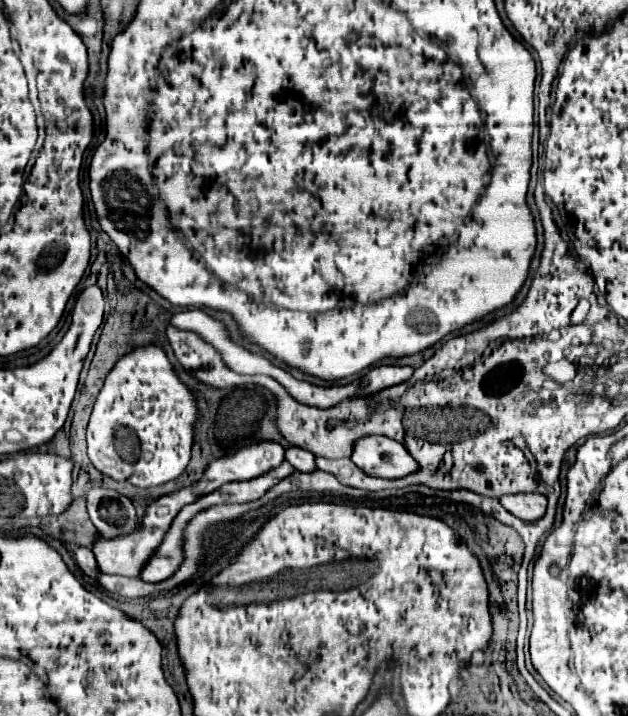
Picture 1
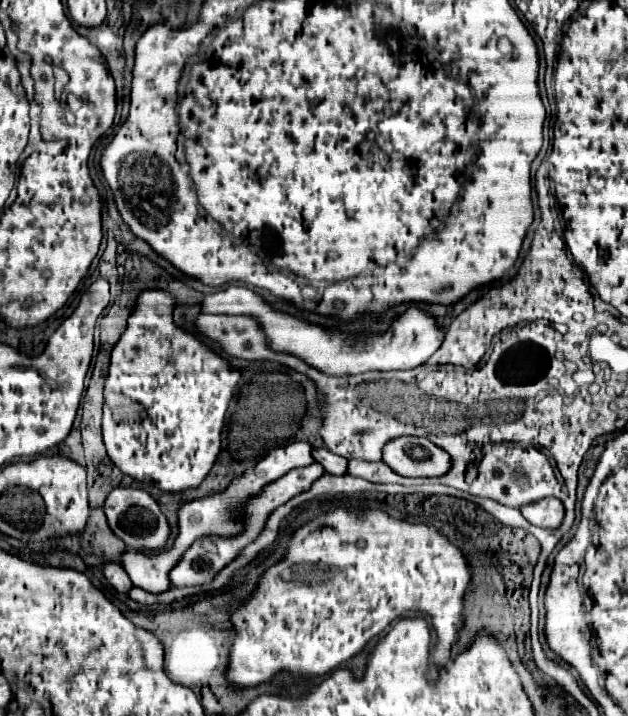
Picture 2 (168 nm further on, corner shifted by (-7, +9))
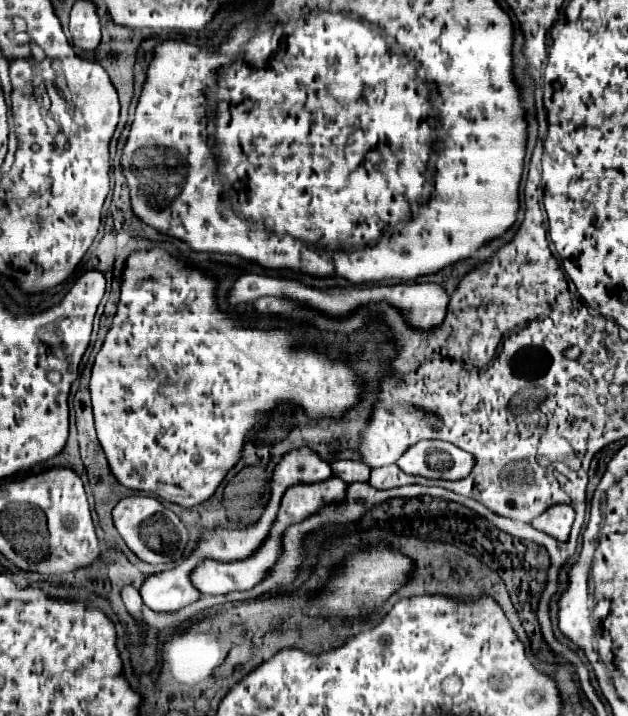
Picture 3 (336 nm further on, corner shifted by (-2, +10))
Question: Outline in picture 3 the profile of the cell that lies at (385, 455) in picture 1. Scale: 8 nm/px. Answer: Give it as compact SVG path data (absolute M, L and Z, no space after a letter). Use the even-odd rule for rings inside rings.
M420 441L412 445L396 463L404 473L428 479L458 481L470 475L476 461L474 455L446 441Z

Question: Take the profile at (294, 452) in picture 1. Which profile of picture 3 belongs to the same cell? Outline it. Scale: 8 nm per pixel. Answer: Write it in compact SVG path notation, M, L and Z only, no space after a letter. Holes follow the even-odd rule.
M334 461L330 467L332 467L334 475L338 475L346 483L368 481L368 477L370 477L370 467L362 461Z

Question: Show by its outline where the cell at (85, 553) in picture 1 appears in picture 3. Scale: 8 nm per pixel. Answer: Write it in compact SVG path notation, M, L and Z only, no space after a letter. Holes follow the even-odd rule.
M124 587L122 589L122 601L124 601L124 605L126 605L126 609L128 609L130 615L134 615L136 619L142 619L140 611L142 611L144 603L142 603L140 593L134 587Z

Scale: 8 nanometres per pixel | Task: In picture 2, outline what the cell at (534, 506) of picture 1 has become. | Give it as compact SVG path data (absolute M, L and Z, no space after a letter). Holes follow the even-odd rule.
M543 498L539 502L531 502L519 508L521 514L535 526L541 528L557 528L563 520L563 504L559 498Z

